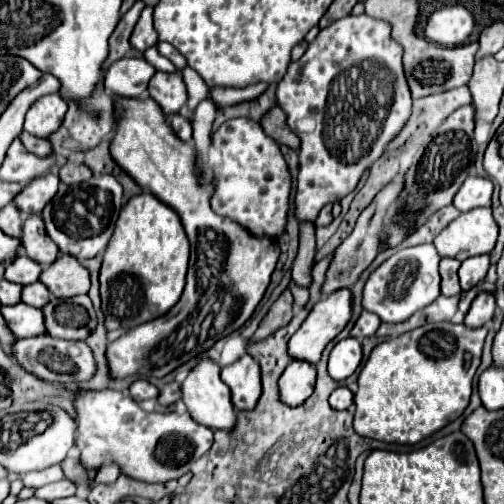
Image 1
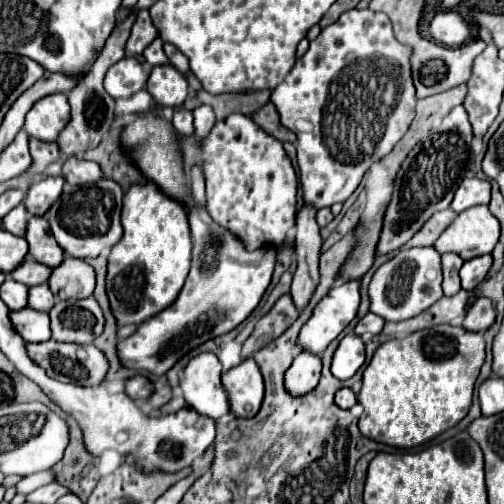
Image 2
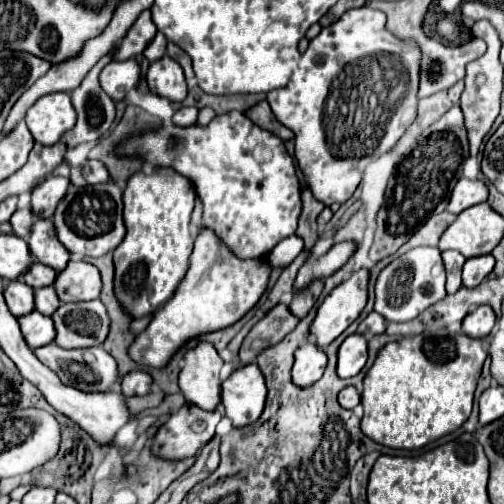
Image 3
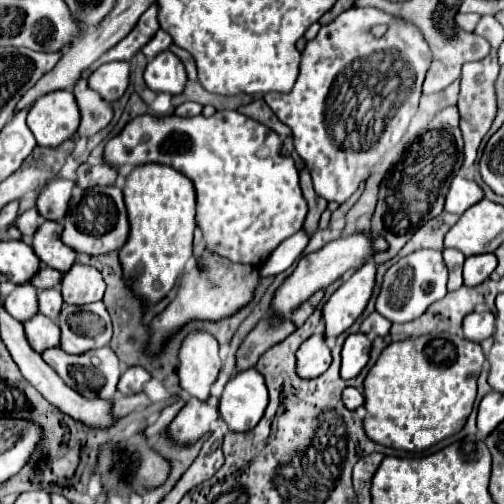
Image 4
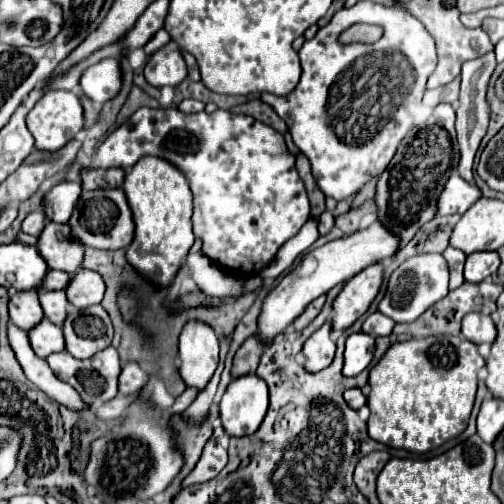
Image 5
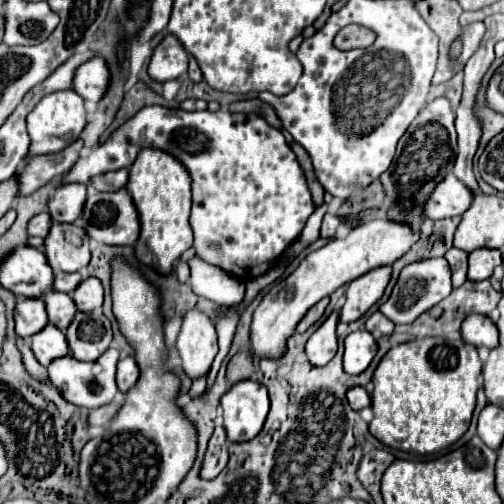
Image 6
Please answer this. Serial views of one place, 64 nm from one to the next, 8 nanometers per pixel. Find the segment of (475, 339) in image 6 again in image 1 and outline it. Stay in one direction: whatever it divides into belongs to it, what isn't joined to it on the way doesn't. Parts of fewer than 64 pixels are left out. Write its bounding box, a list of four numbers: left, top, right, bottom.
[464,292,494,328]

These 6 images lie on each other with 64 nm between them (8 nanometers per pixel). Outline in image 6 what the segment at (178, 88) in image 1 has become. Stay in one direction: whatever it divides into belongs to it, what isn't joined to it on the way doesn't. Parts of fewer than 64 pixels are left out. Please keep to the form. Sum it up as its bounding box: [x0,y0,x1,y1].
[148,36,188,82]

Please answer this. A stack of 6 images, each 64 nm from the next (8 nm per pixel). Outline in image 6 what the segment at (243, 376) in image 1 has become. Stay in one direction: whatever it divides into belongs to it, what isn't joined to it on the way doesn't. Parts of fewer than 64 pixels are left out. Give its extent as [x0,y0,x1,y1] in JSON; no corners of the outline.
[222,380,270,442]

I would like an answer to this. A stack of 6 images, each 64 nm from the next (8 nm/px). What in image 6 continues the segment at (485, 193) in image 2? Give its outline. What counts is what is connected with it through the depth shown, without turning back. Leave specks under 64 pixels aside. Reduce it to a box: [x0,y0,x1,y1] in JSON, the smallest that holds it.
[424,174,474,218]

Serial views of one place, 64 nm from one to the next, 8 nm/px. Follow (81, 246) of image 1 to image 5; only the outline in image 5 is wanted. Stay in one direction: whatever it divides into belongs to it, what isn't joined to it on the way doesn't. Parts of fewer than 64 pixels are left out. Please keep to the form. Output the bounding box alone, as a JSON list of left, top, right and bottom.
[68,188,134,250]

